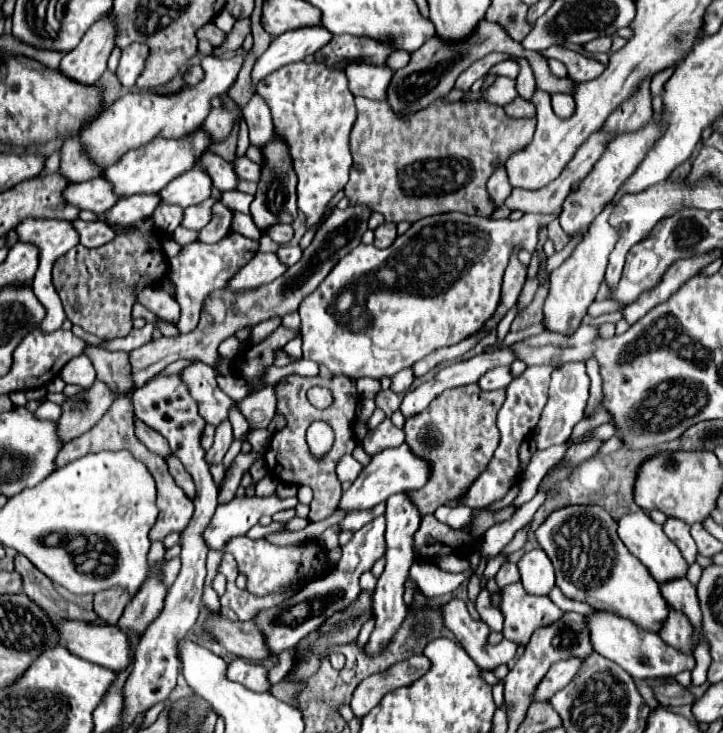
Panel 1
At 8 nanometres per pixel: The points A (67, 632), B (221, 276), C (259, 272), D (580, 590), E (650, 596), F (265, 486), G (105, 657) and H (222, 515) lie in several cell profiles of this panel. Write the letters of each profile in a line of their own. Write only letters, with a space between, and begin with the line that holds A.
A G
B
C
D E
F
H

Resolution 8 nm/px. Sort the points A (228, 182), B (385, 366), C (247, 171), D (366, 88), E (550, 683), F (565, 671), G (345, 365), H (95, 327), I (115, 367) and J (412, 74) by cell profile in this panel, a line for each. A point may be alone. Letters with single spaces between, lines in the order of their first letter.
A
B G
C
D
E F
H
I
J

